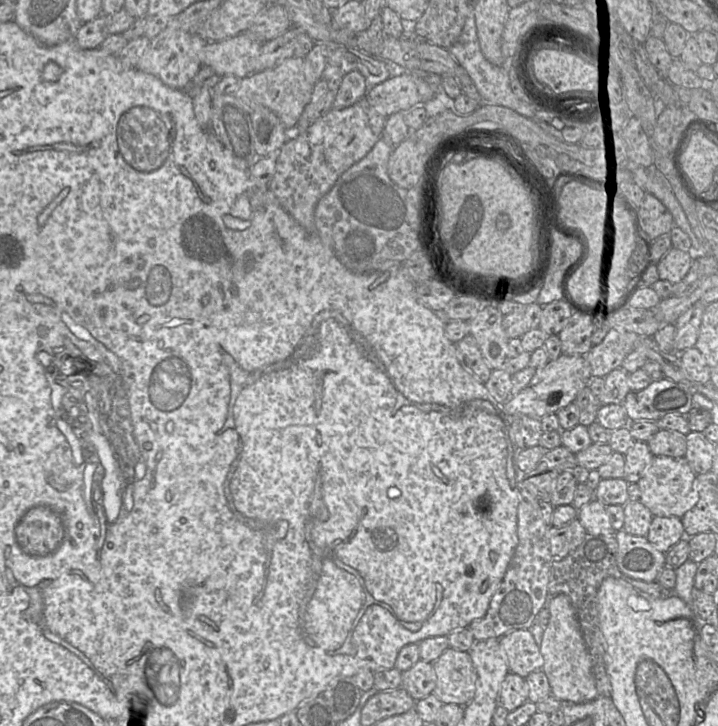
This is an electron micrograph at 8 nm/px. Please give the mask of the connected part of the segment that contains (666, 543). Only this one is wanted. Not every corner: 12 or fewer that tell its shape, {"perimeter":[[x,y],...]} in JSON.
{"perimeter":[[654,517],[646,536],[666,553],[685,537],[678,517]]}

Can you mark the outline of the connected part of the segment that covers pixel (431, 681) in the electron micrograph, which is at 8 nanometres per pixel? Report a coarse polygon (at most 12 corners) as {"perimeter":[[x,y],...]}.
{"perimeter":[[419,660],[402,672],[401,687],[418,701],[434,692],[433,663]]}

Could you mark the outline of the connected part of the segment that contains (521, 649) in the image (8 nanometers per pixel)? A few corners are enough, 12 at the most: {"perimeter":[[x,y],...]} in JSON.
{"perimeter":[[529,629],[499,641],[510,672],[526,678],[542,669],[540,648]]}

